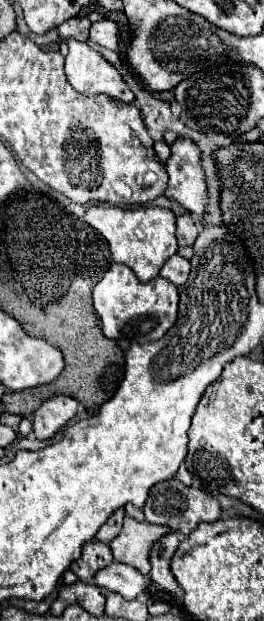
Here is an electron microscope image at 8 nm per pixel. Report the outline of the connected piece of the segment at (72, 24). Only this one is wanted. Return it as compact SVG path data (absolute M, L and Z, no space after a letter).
M87 16L83 18L71 18L67 22L63 22L61 26L57 26L57 32L61 38L77 38L77 40L87 40L89 38L89 28L91 22Z

